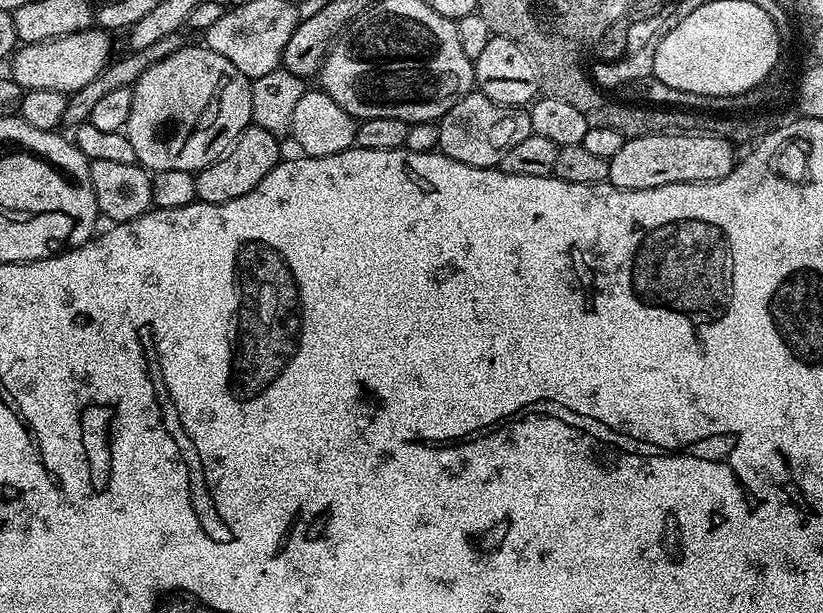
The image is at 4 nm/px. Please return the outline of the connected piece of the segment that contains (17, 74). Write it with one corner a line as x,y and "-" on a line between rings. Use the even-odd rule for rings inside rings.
93,26
78,34
68,34
37,44
25,44
11,57
10,76
24,90
58,90
65,94
77,92
82,90
82,86
94,82
94,78
98,78
98,74
102,74
113,59
112,40
113,37
103,28

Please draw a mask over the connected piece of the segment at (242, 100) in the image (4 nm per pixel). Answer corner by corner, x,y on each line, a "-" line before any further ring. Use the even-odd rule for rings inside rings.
185,46
179,48
177,52
170,54
170,58
164,58
162,62
156,62
154,66
150,66
150,70
146,70
138,77
132,88
134,106
130,106
130,118
128,119
126,135
130,138
130,146
134,146
137,161
153,173
162,170
186,170
193,174
201,172
203,168
210,166
214,161
225,155
235,145
236,139
252,124
252,85
248,77
238,70
238,66
226,62
226,58
222,58
222,54
214,54
214,50
210,50
207,46
199,47

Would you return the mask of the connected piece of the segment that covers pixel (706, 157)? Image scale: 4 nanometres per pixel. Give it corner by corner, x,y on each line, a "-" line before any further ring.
654,134
643,136
633,140
625,139
622,150
614,154
614,158
608,161
607,183
615,188
626,190
650,190
658,186
670,186
671,184
703,184
705,180
721,180
730,174
730,170
738,163
735,156
734,145
730,140
723,140
720,136
705,134
705,136
680,136
681,134

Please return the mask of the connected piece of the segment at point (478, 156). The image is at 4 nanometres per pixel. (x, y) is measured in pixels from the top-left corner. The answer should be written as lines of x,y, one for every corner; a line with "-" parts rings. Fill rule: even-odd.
473,90
460,99
438,122
440,126
439,151
452,160
466,162
466,166
494,168
522,138
533,135
528,112
516,106
496,104
479,90

